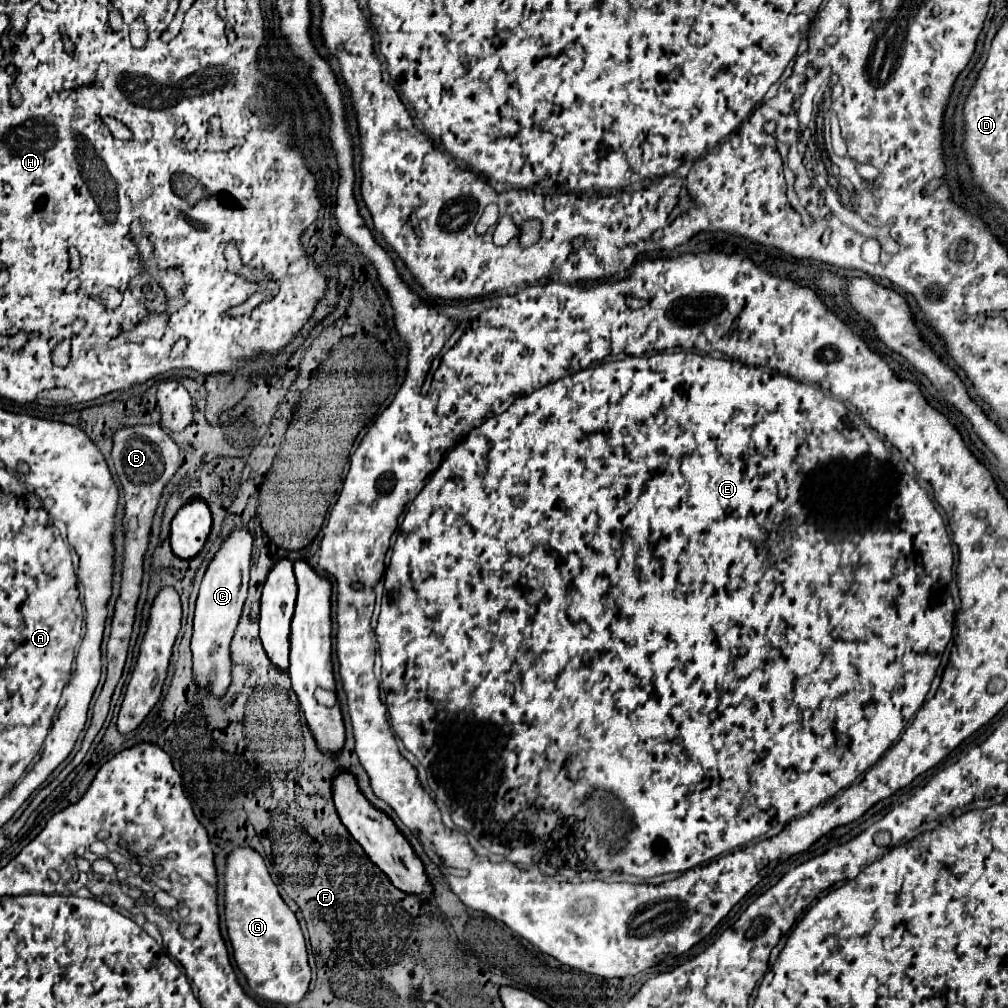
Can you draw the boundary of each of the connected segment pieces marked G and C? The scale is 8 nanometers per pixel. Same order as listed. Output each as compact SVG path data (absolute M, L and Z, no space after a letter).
M237 846L225 864L225 924L227 934L233 946L233 958L237 968L245 974L249 988L255 996L259 996L267 1004L283 1004L291 1006L303 1000L311 980L311 968L307 962L307 948L301 926L289 906L283 902L275 882L269 876L269 870L263 858L251 846Z
M245 524L235 526L231 534L221 542L219 552L209 562L195 604L193 640L191 640L195 680L199 680L199 684L207 684L215 692L215 696L223 696L223 692L231 684L229 642L235 632L235 624L239 622L243 602L247 596L251 550L253 550L253 534L249 532L249 528Z

